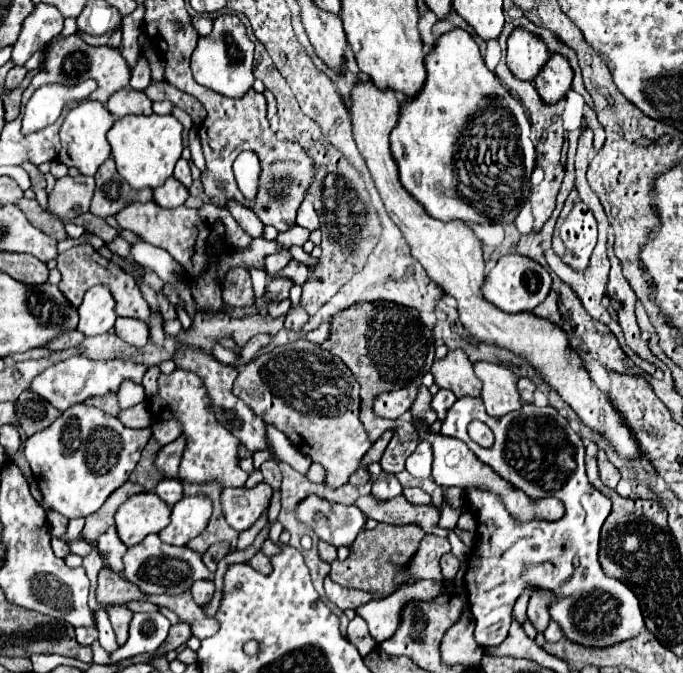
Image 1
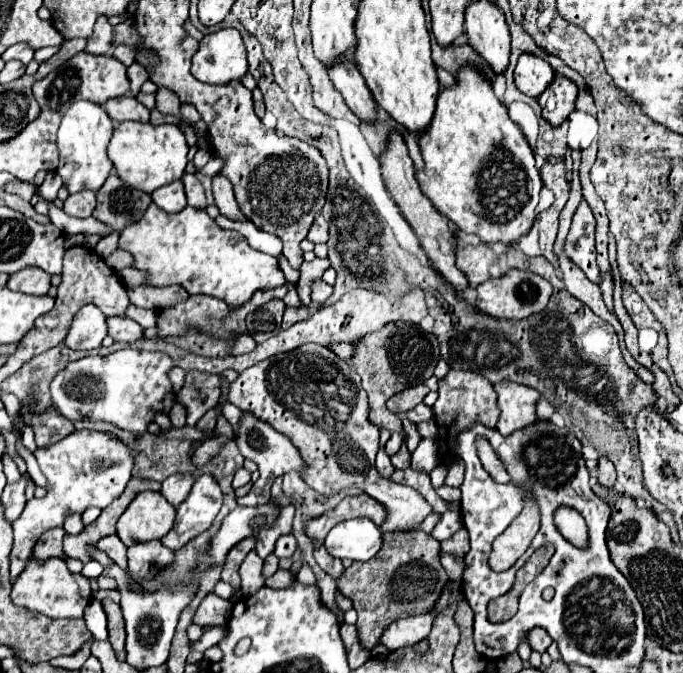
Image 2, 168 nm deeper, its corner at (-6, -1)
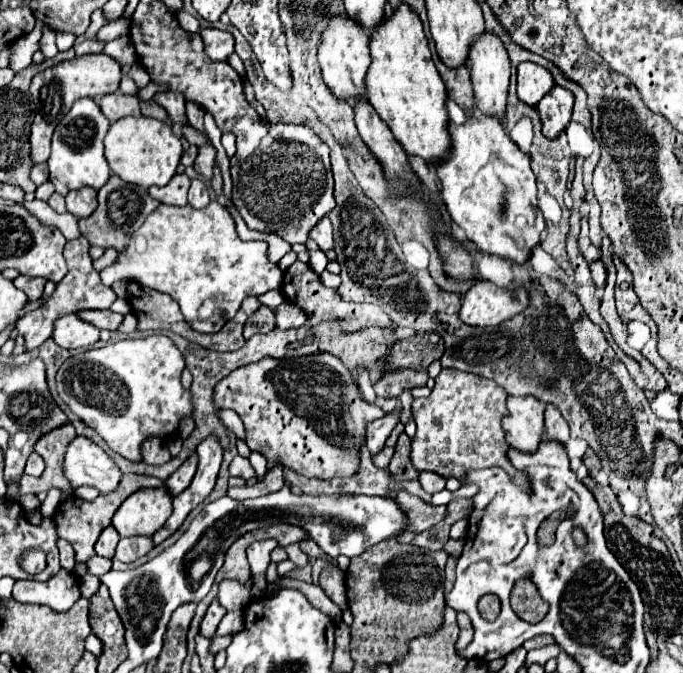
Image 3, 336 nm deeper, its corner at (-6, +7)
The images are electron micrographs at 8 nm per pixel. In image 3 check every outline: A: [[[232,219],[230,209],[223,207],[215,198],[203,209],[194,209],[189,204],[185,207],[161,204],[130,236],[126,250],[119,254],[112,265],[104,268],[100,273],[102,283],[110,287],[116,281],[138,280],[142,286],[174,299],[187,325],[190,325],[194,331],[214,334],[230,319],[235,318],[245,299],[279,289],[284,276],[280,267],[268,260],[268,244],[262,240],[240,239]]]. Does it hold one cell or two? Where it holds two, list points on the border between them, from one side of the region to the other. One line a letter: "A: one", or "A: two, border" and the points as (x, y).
A: one

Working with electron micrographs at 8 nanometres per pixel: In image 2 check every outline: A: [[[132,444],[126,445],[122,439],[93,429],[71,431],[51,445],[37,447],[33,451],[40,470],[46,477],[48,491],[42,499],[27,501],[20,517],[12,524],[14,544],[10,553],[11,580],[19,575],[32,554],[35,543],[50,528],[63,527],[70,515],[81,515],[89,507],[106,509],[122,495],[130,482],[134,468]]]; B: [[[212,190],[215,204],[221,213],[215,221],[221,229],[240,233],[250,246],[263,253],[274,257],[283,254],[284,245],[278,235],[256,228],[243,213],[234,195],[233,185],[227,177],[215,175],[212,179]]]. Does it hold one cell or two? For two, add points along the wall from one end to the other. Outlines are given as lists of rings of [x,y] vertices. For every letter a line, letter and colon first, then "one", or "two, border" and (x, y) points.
A: one
B: two, border (220, 214), (233, 220), (249, 221)

